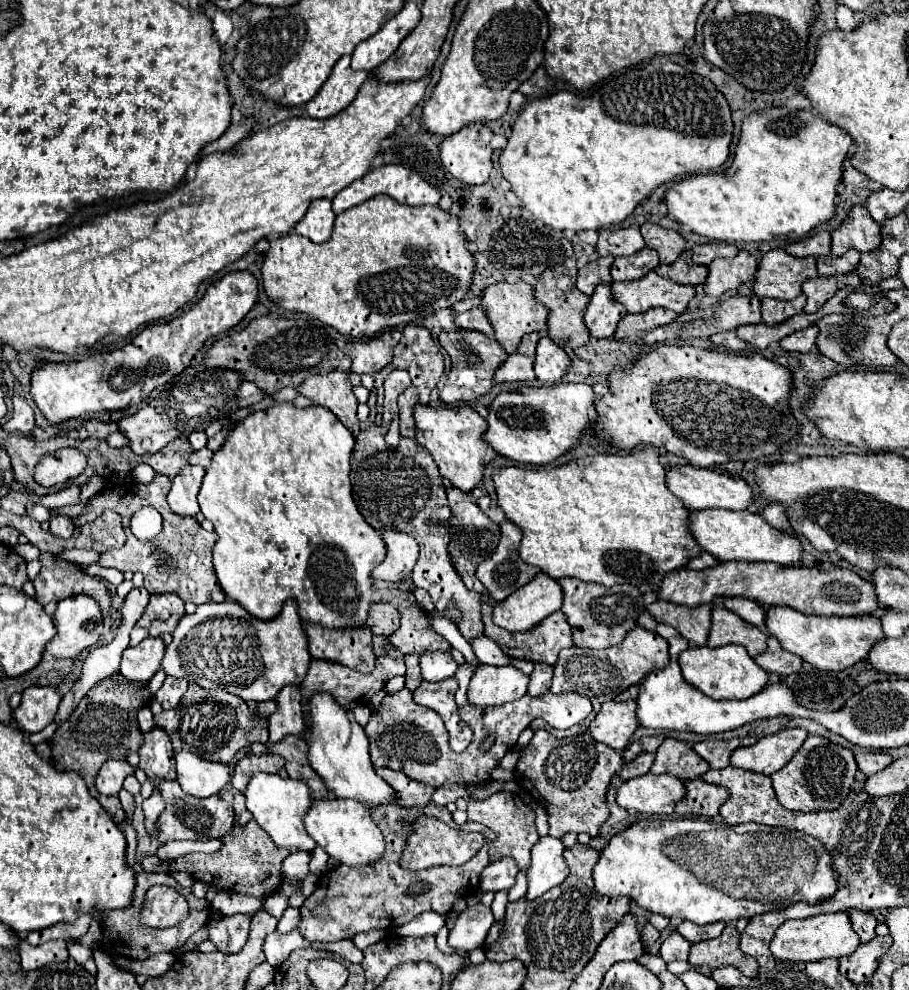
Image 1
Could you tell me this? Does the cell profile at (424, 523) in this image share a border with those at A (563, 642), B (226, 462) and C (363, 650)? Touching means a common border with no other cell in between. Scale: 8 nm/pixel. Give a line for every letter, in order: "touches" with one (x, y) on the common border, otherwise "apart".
A: touches (482, 618)
B: touches (352, 492)
C: apart

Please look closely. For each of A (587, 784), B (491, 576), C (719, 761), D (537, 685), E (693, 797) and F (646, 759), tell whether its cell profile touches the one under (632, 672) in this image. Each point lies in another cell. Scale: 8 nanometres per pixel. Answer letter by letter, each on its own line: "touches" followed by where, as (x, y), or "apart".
A: touches (563, 737)
B: apart
C: apart
D: touches (551, 680)
E: apart
F: apart

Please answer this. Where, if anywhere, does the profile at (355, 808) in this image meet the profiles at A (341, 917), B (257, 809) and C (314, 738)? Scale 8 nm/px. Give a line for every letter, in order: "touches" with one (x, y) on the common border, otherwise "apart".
A: touches (384, 847)
B: touches (304, 825)
C: touches (354, 800)

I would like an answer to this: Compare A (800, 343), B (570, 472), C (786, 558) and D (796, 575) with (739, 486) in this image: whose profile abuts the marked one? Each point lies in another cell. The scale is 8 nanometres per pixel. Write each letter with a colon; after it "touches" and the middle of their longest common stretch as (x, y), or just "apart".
A: apart
B: touches (673, 493)
C: touches (717, 508)
D: apart

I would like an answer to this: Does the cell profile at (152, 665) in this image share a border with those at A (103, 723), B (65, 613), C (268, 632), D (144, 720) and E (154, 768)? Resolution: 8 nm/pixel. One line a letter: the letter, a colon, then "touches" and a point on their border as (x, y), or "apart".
A: touches (129, 680)
B: apart
C: touches (163, 656)
D: apart
E: apart

